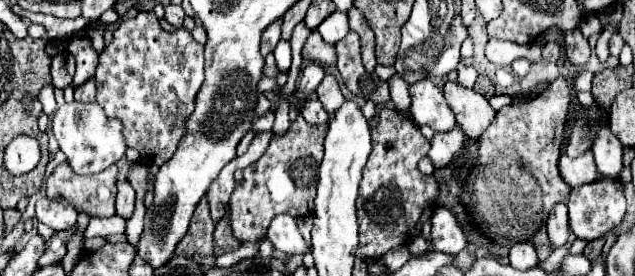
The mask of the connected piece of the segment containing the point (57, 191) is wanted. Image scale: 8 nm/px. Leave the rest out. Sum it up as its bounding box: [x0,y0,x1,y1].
[47,163,117,217]

